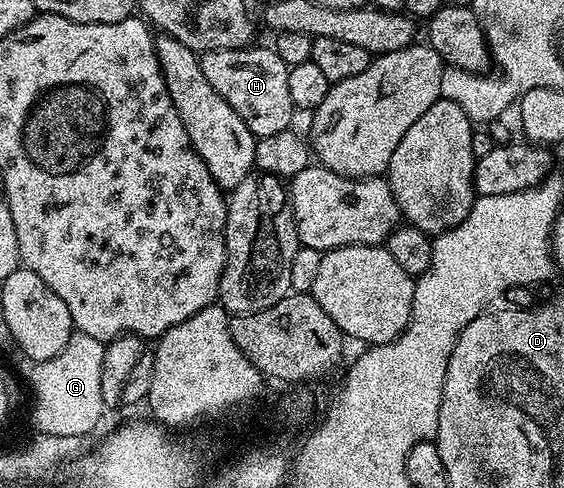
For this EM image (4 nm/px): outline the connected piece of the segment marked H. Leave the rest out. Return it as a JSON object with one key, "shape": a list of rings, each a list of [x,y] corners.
{"shape":[[[255,47],[209,50],[200,55],[199,61],[201,70],[205,70],[205,78],[209,78],[209,86],[237,110],[241,122],[245,122],[258,138],[288,131],[292,127],[291,119],[297,116],[297,109],[293,106],[293,98],[289,98],[287,64],[281,62],[274,47]]]}

